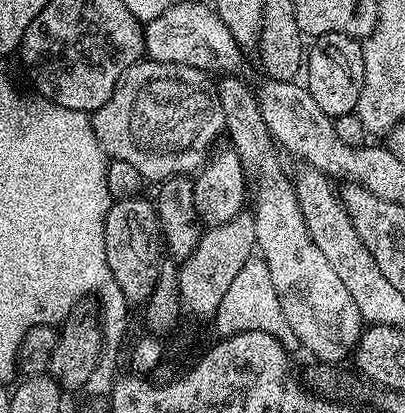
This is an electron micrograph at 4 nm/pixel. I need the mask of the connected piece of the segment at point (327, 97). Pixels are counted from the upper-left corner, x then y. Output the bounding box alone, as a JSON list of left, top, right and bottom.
[305,33,365,119]

